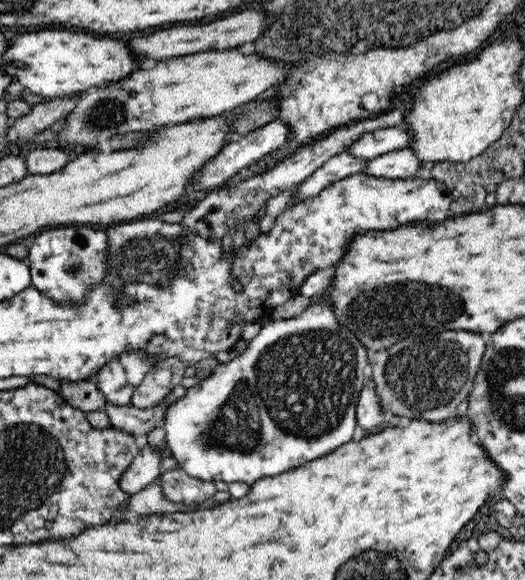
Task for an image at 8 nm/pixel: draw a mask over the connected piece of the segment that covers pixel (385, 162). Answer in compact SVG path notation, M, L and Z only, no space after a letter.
M410 148L394 151L374 159L366 160L368 165L362 174L384 179L410 179L411 177L424 176L421 168L421 161Z

